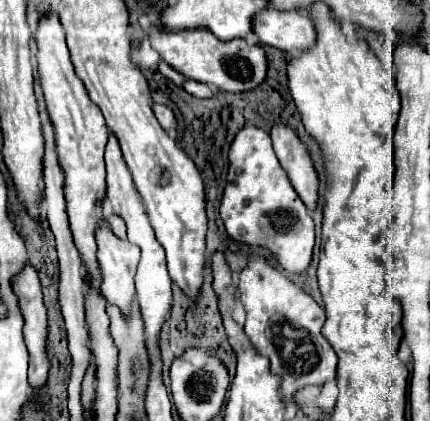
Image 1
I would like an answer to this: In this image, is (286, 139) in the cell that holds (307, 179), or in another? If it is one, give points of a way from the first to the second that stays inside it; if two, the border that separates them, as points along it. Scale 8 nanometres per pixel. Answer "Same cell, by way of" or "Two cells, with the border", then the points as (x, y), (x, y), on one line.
Same cell, by way of (298, 159)

